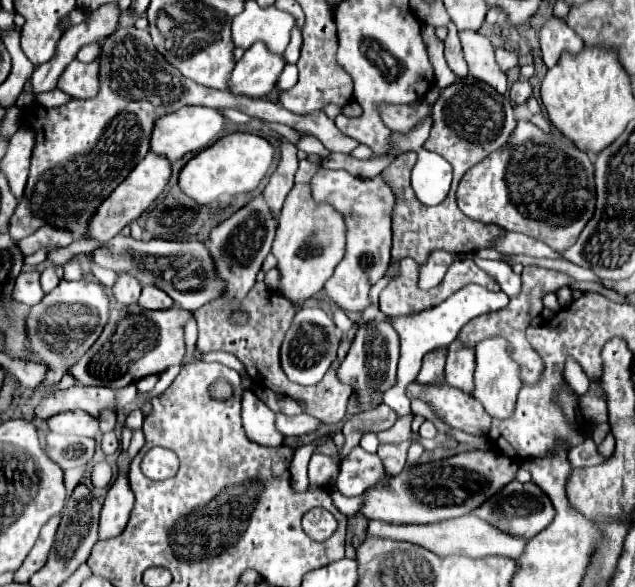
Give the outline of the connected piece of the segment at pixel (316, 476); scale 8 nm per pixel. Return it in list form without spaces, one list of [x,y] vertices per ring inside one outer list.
[[[317,450],[313,452],[311,462],[309,462],[309,482],[311,484],[317,484],[317,486],[331,484],[335,482],[337,472],[339,472],[339,466],[331,456],[325,456]]]

